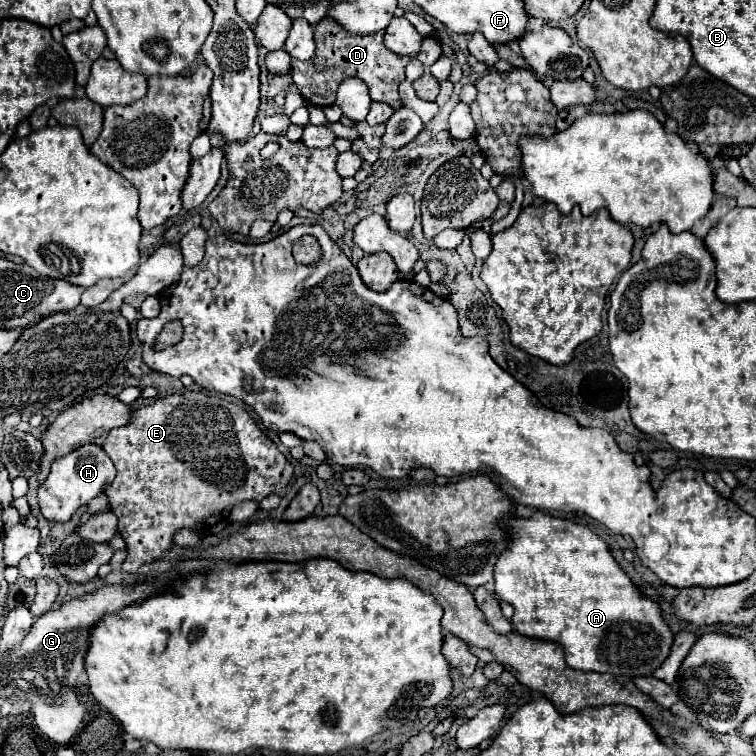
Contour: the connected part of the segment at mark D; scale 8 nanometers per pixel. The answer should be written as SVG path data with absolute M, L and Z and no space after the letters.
M323 18L315 26L315 56L307 62L293 60L291 62L291 76L295 86L299 88L301 96L313 106L331 106L335 102L335 92L341 80L347 76L361 78L371 92L375 102L385 102L393 110L399 110L401 98L397 96L399 84L405 80L405 67L410 60L409 56L399 56L383 44L383 32L375 34L349 34L333 20Z

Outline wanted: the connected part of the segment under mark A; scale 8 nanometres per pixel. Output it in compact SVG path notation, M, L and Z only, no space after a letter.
M535 512L533 518L509 518L509 520L505 520L505 524L509 524L509 528L511 528L513 544L517 546L517 550L505 550L499 556L499 560L495 564L495 594L515 608L511 622L515 624L519 634L529 636L529 638L539 638L539 640L553 640L553 642L561 644L565 650L565 660L567 660L569 668L583 670L583 672L609 672L609 674L619 674L619 676L629 676L629 678L651 676L667 660L671 646L673 646L673 632L671 632L669 624L665 622L665 618L661 616L661 606L653 598L645 596L641 592L641 588L621 570L621 566L611 556L605 540L601 540L597 534L593 534L587 526L581 526L571 520L555 518L545 512Z

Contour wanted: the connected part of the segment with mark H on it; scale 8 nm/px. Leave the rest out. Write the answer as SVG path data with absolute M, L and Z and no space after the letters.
M97 444L79 446L77 450L69 452L67 456L57 458L51 464L49 476L39 486L37 504L39 504L41 516L49 522L67 522L67 520L71 520L71 516L81 506L89 504L89 500L93 500L95 496L105 492L107 486L111 486L113 478L115 478L115 466L113 466L111 458L105 454L105 450L101 446L97 446Z

